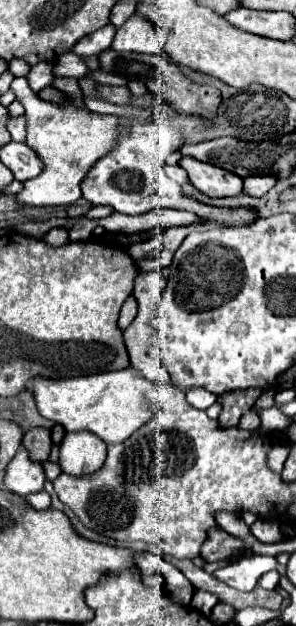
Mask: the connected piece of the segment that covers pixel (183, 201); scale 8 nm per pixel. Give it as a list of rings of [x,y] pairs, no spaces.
[[[168,110],[168,118],[158,118],[152,124],[136,124],[132,126],[130,134],[120,140],[120,144],[100,158],[88,176],[82,182],[82,194],[88,202],[94,206],[104,204],[112,206],[114,210],[122,214],[144,214],[154,208],[174,208],[174,210],[186,210],[192,212],[208,222],[220,224],[220,226],[246,226],[246,222],[256,222],[258,212],[256,208],[240,206],[240,208],[218,208],[218,206],[208,206],[192,196],[186,196],[178,182],[170,180],[164,172],[166,166],[166,156],[172,154],[182,146],[182,136],[178,128],[174,126],[172,112]]]

